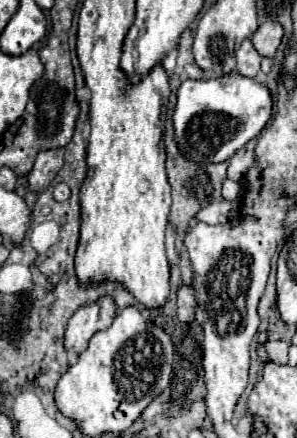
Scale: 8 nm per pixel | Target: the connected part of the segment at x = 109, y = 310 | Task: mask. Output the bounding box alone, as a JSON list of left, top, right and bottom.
[65,295,115,353]

